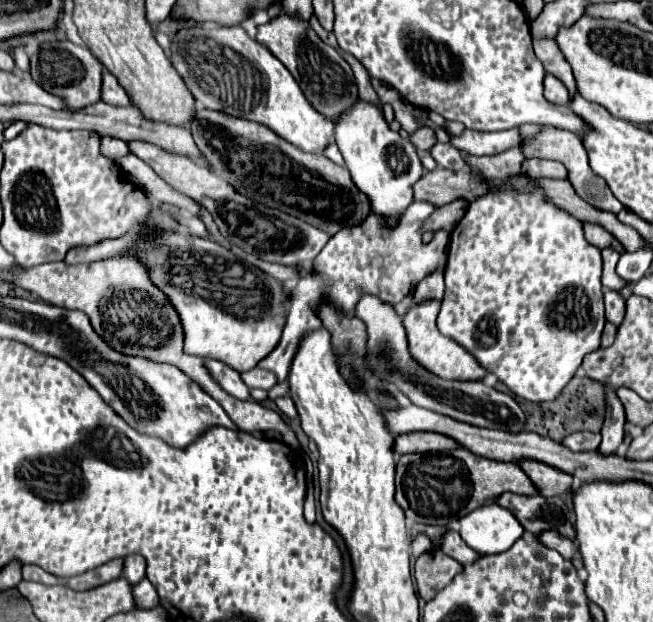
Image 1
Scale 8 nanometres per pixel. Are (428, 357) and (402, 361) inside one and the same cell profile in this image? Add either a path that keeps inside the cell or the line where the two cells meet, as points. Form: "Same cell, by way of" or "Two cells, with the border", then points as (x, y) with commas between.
Two cells, with the border (401, 317), (406, 329), (410, 354), (414, 357), (414, 360), (418, 361), (418, 364), (421, 364), (426, 370), (433, 372), (444, 380), (477, 382)

